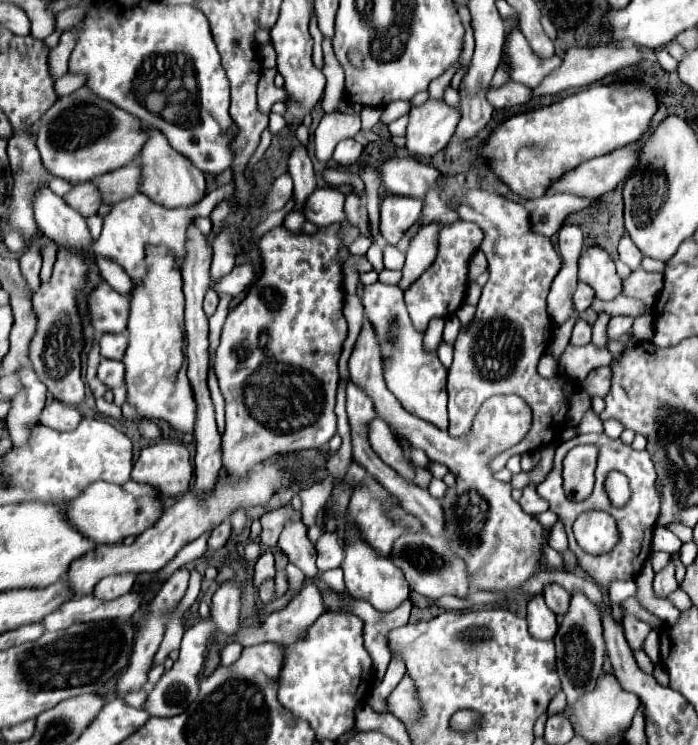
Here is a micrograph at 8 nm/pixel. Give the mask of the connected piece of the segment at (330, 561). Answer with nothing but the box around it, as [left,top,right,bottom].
[317,533,345,571]

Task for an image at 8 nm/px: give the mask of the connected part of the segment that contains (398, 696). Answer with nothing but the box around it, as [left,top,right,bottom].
[387,675,421,727]

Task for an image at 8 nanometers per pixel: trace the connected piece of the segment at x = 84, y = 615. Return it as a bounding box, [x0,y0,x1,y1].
[41,591,143,631]

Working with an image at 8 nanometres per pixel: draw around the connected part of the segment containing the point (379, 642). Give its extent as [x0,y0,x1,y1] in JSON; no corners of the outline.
[345,593,413,683]

